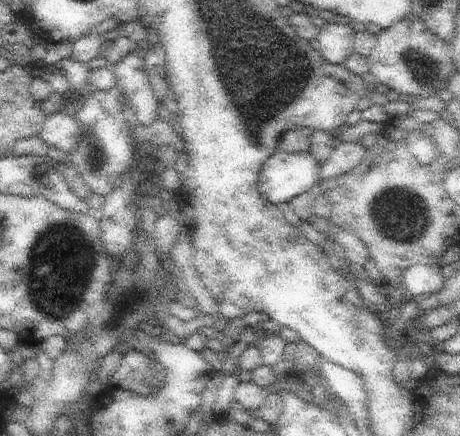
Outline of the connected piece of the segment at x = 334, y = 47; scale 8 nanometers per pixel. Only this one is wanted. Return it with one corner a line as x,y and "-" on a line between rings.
325,22
319,29
315,46
328,62
341,65
354,52
355,33
351,25

